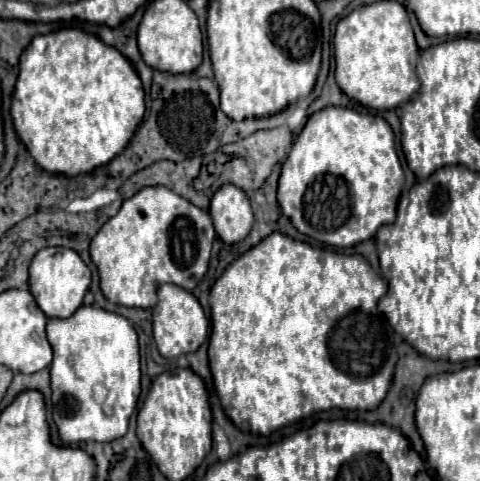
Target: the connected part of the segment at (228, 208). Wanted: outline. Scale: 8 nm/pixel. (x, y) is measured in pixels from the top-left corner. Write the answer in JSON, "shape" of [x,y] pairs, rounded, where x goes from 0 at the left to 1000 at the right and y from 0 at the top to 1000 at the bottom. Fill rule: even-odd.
{"shape":[[[463,385],[438,422],[438,451],[446,476],[467,505],[504,501],[529,464],[529,443],[521,418],[504,393],[492,385]]]}

